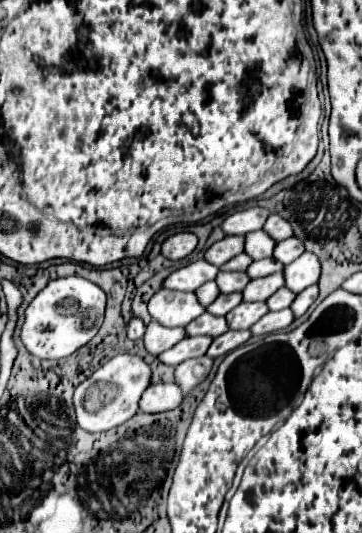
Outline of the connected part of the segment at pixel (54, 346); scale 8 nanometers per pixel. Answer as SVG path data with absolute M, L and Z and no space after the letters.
M83 277L53 279L25 309L21 341L39 359L61 359L87 345L99 331L105 313L105 293Z

